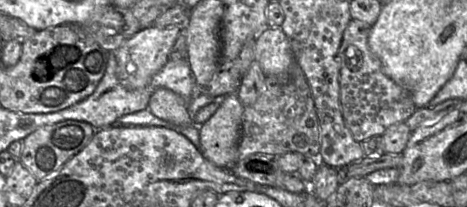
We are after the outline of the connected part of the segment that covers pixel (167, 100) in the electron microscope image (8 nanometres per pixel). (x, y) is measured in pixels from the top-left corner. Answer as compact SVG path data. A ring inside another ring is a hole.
M156 89L150 98L148 109L156 117L175 126L195 125L189 115L187 102L170 89Z

